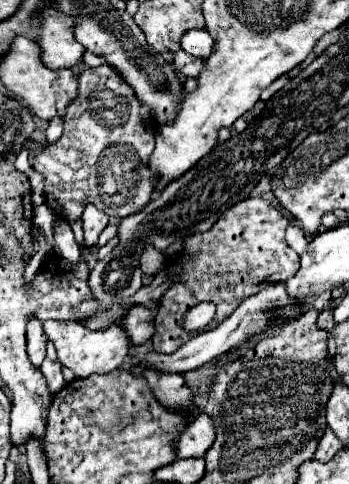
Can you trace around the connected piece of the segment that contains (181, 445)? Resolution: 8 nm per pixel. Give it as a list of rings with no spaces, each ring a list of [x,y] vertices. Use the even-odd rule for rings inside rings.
[[[200,411],[190,425],[184,425],[184,429],[178,433],[176,457],[202,457],[214,443],[214,437],[216,433],[212,419]]]

